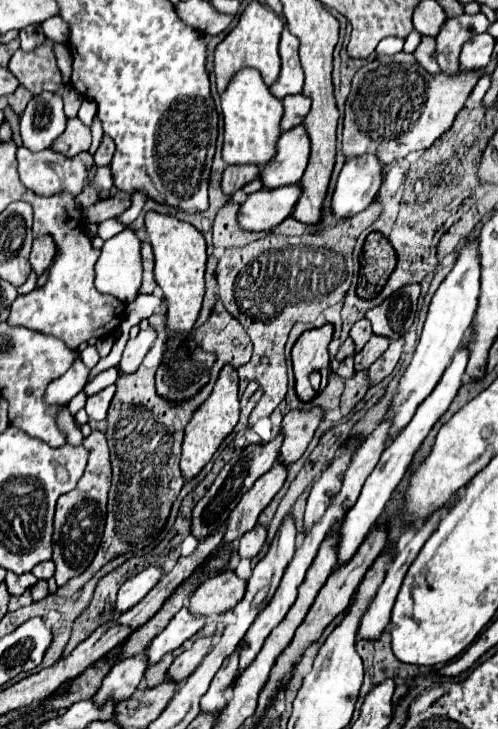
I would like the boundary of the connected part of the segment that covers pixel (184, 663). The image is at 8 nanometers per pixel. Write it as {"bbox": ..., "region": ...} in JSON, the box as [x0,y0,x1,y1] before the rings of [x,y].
{"bbox":[168,636,214,682],"region":[[[212,636],[194,640],[194,644],[188,650],[184,650],[180,656],[176,656],[176,660],[172,662],[172,666],[168,670],[168,678],[176,680],[176,682],[186,680],[196,670],[200,660],[212,650],[212,646],[214,646],[214,638]]]}

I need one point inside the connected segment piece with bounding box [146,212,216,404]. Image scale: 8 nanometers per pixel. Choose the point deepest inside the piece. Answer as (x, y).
(180, 251)

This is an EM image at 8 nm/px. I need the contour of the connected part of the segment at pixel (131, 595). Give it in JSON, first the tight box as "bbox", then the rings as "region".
{"bbox":[116,566,162,612],"region":[[[148,566],[146,570],[136,574],[134,578],[126,580],[118,592],[116,610],[124,612],[124,610],[132,608],[134,604],[138,604],[158,584],[160,578],[162,578],[162,568],[160,566]]]}

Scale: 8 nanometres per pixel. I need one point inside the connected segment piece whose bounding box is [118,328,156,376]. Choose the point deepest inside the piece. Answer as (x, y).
(136, 349)

